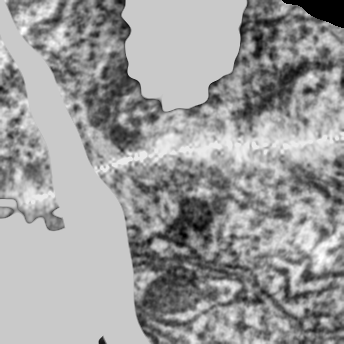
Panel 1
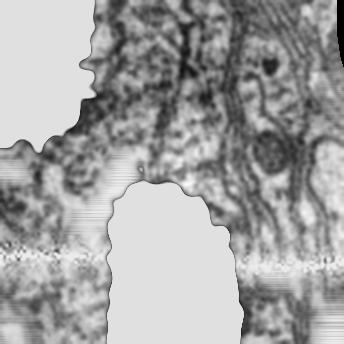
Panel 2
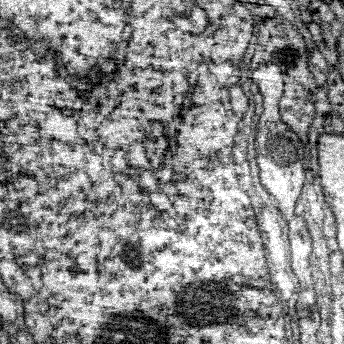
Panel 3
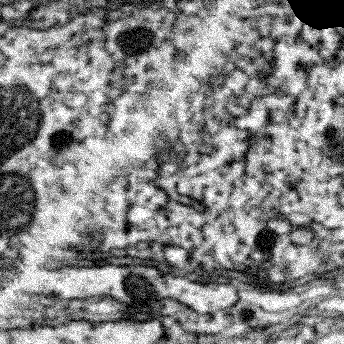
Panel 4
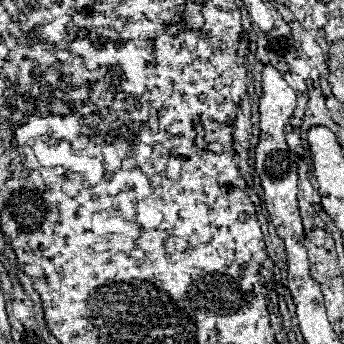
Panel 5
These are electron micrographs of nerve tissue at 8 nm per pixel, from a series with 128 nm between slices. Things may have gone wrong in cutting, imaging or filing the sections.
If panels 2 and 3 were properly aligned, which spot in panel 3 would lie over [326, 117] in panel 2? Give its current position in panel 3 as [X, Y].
[343, 116]

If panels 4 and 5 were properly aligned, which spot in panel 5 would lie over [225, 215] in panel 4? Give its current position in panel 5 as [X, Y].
[193, 92]

